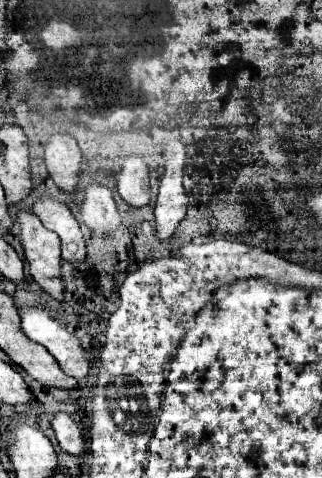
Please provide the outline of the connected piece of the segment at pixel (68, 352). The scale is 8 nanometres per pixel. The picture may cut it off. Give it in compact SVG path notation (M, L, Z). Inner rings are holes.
M16 303L16 307L20 309L22 331L26 333L26 337L44 345L68 377L84 383L90 371L90 359L86 357L80 341L46 311L36 311L30 307L22 309L20 303Z

